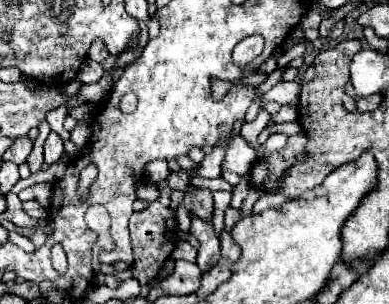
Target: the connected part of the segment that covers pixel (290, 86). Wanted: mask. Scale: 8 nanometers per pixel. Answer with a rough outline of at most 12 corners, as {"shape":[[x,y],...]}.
{"shape":[[279,81],[261,101],[299,101],[299,83]]}

